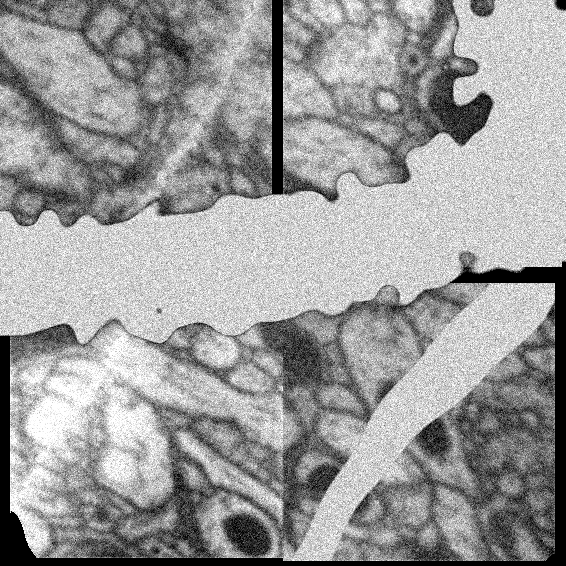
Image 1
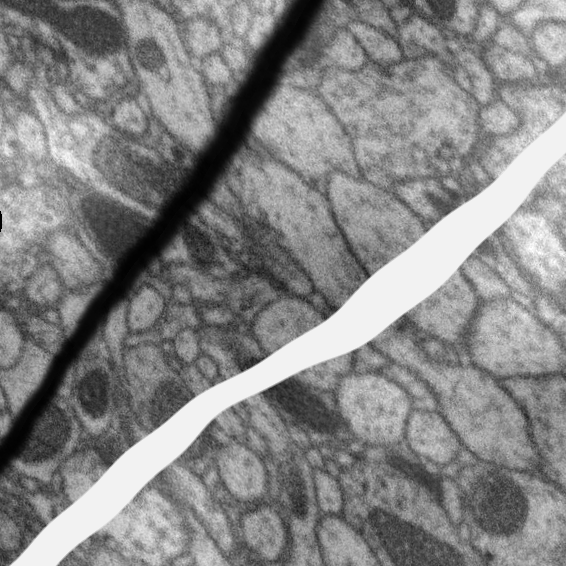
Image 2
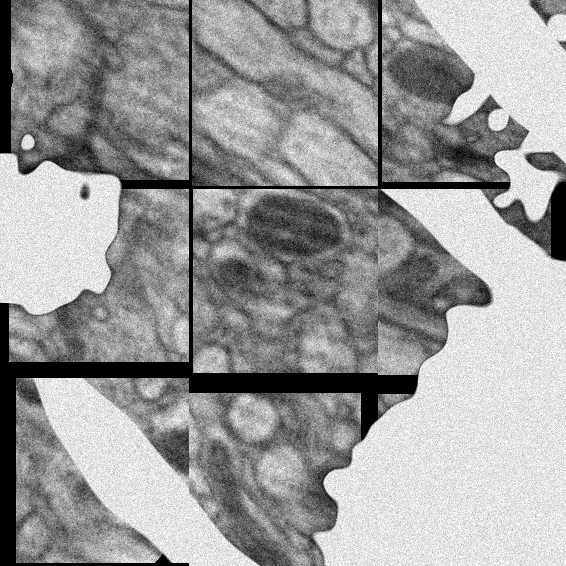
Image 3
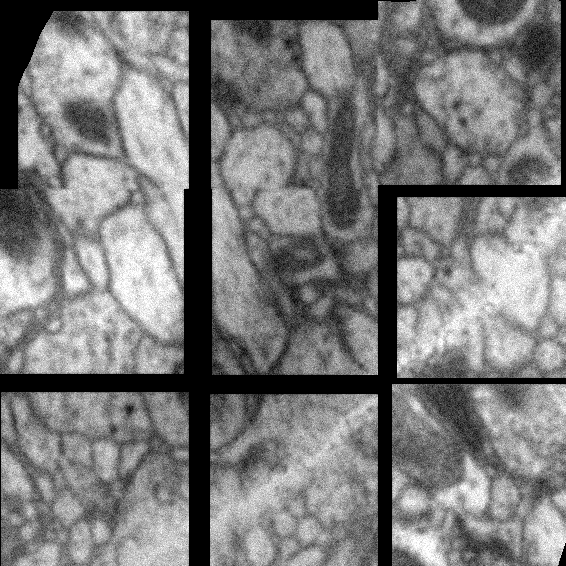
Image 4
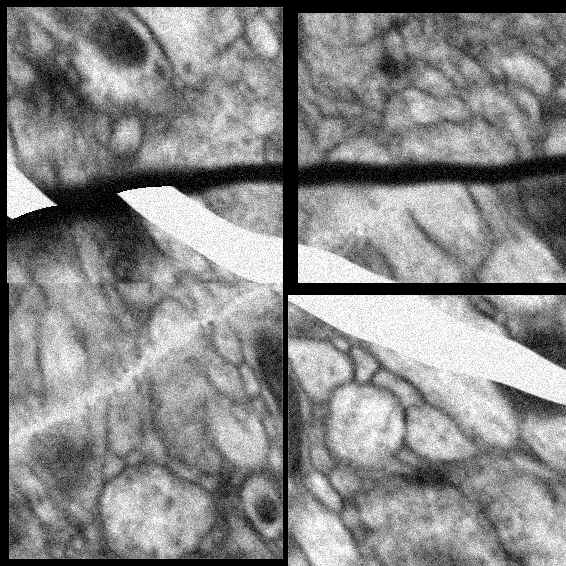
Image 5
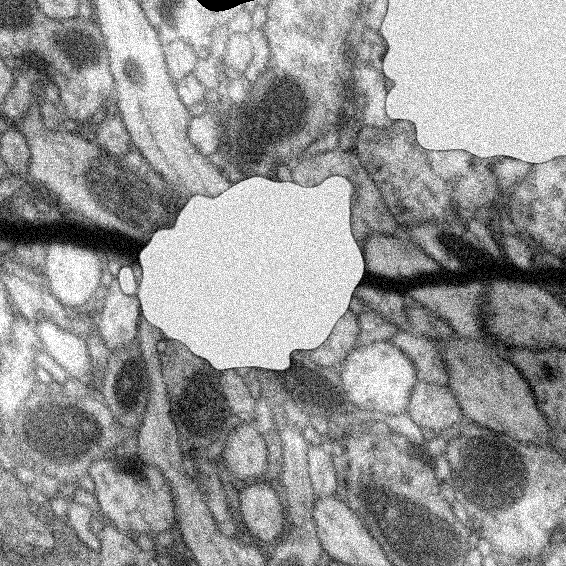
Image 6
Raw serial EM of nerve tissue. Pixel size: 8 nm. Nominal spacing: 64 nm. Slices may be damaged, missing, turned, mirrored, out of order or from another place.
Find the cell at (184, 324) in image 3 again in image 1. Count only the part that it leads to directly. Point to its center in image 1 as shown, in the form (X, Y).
(131, 42)

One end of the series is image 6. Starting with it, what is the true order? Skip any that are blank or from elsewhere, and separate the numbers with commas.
6, 2, 3, 4, 5, 1

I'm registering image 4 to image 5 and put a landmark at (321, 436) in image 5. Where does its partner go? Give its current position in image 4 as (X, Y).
(304, 164)

